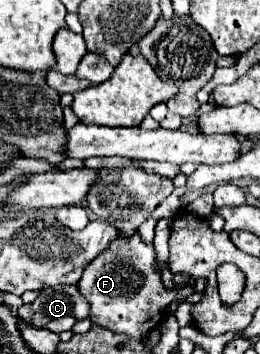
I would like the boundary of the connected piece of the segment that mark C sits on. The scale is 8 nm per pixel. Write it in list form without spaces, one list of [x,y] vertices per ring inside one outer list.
[[[77,286],[43,288],[33,304],[25,304],[17,314],[33,326],[43,326],[55,334],[71,330],[75,322],[87,318],[89,302],[81,296]]]

